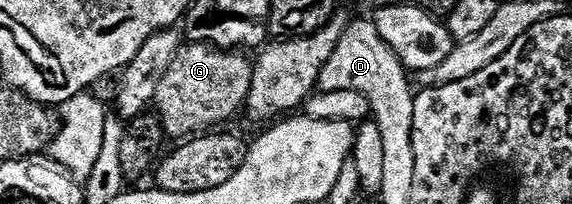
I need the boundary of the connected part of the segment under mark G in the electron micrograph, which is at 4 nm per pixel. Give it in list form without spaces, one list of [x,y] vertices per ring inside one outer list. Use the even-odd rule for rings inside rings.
[[[188,42],[179,48],[157,85],[153,102],[168,136],[191,137],[218,128],[218,123],[244,110],[254,69],[252,60],[243,55],[246,54],[242,50],[213,47],[209,43]]]

